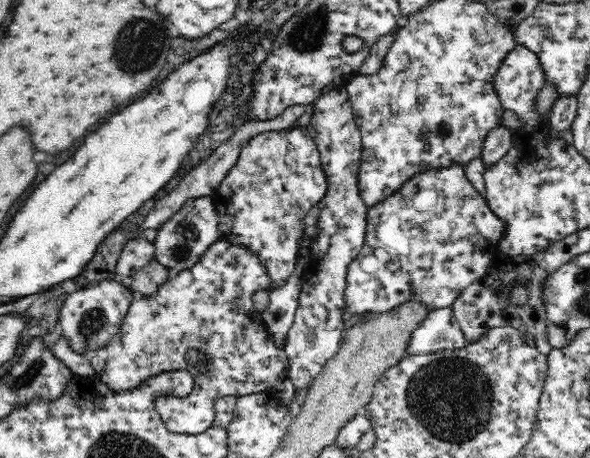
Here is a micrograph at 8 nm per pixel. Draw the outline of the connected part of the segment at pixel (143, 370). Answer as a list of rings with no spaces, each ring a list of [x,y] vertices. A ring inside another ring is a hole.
[[[221,238],[209,243],[193,266],[173,274],[155,292],[140,295],[131,304],[120,334],[113,337],[101,351],[105,366],[95,374],[97,381],[109,391],[109,395],[117,395],[133,393],[145,387],[152,378],[161,377],[166,373],[185,372],[193,379],[191,392],[185,397],[174,396],[167,392],[155,394],[153,407],[168,432],[183,435],[205,433],[212,428],[214,422],[212,404],[215,398],[227,395],[239,398],[269,392],[283,368],[286,355],[273,346],[265,325],[259,318],[259,312],[251,300],[255,290],[265,289],[267,283],[268,278],[264,268],[252,254],[246,251],[246,248],[233,246]],[[188,348],[209,353],[214,359],[214,366],[210,369],[209,375],[187,365],[185,351]]]

